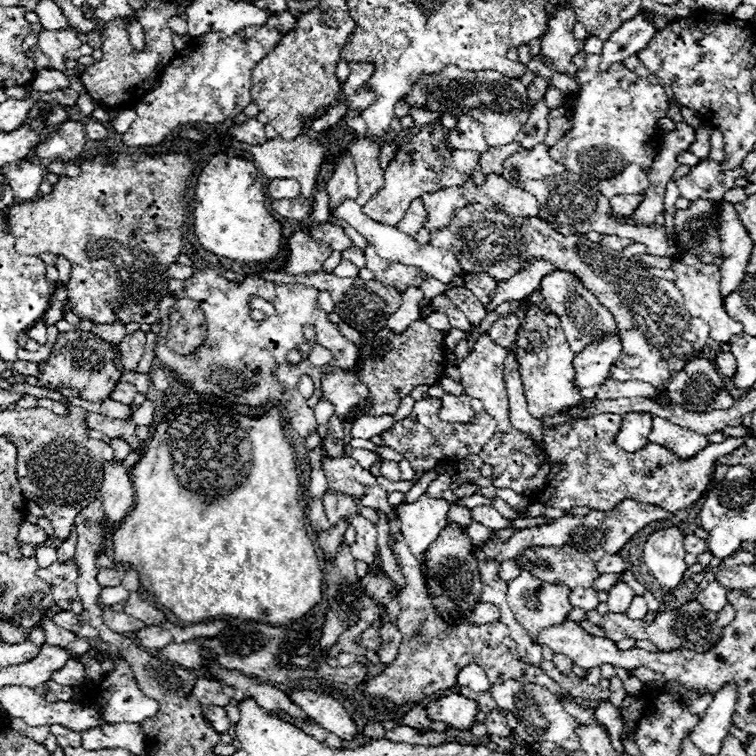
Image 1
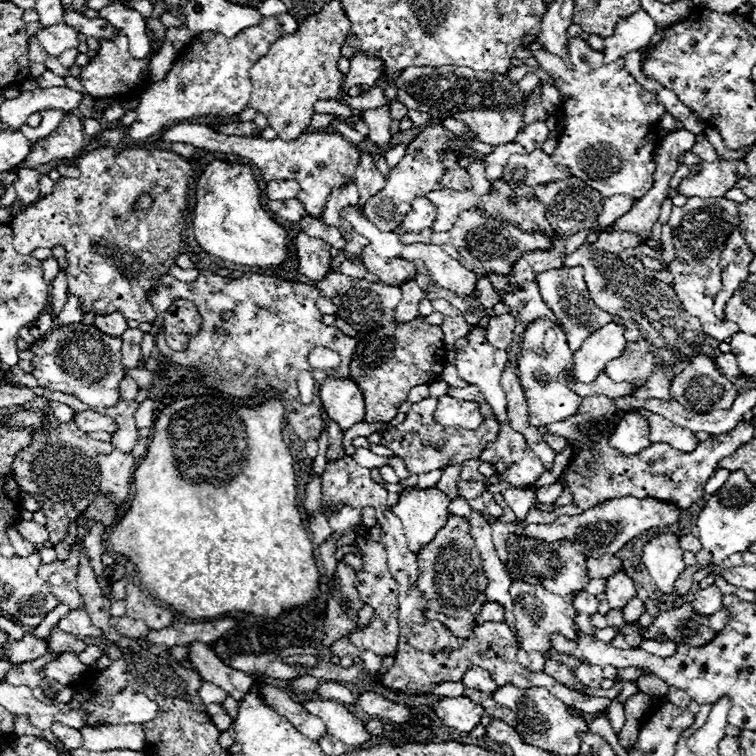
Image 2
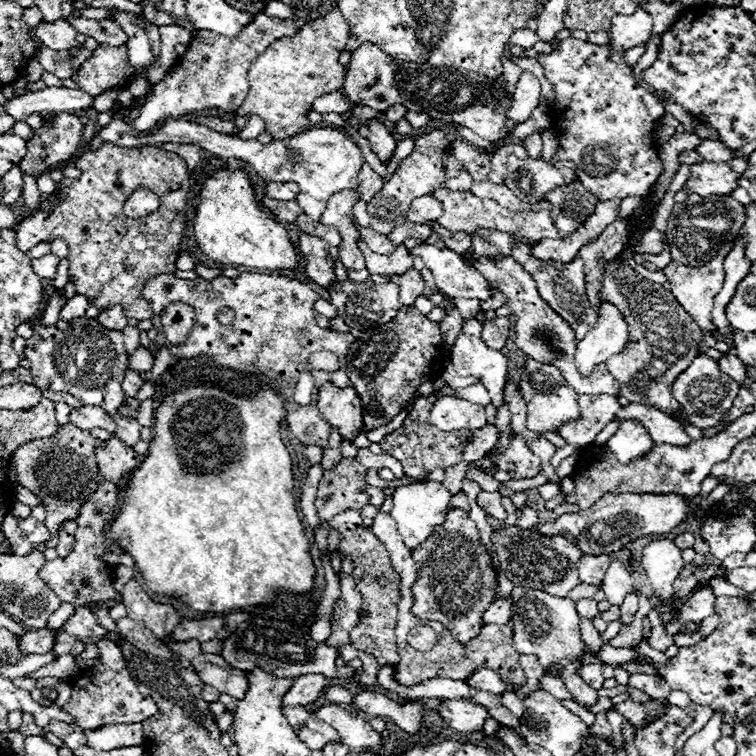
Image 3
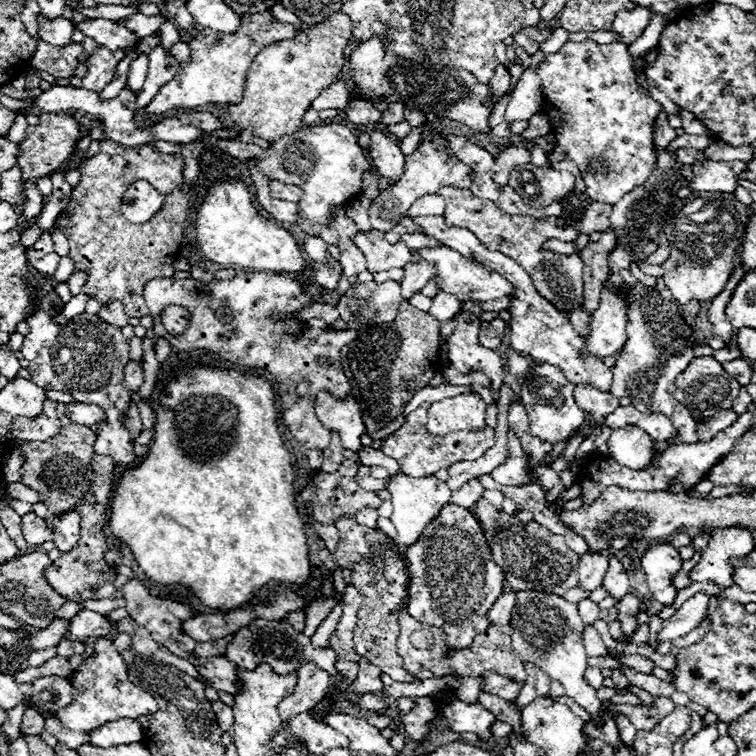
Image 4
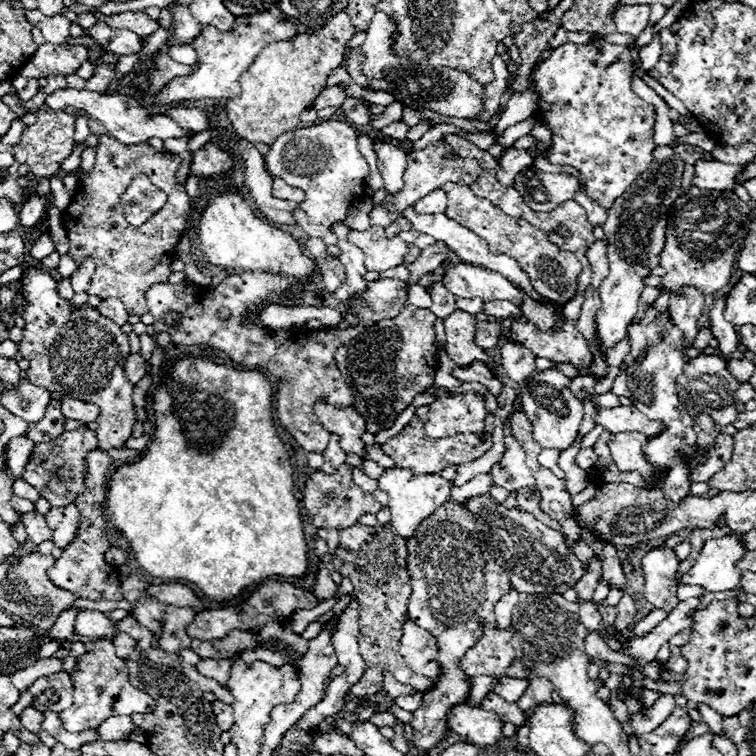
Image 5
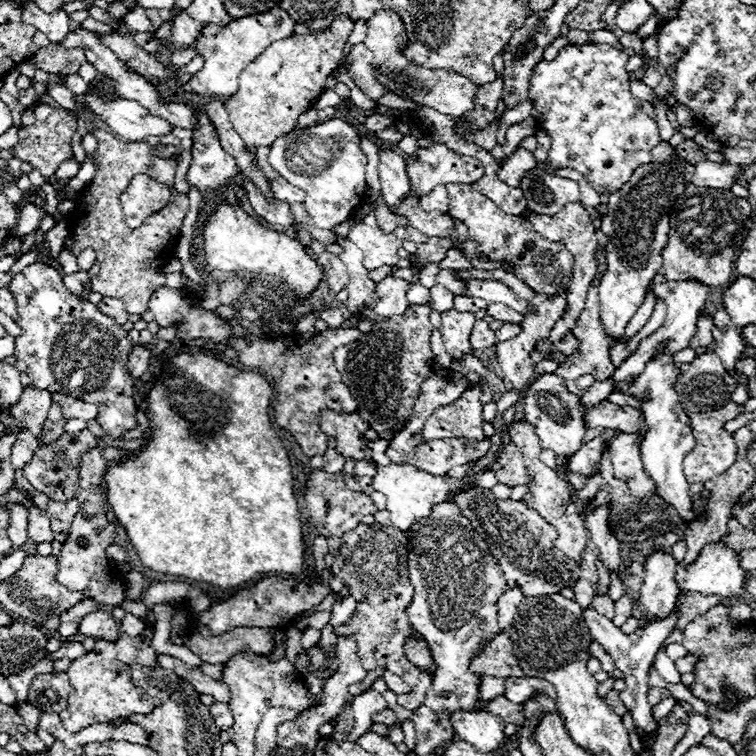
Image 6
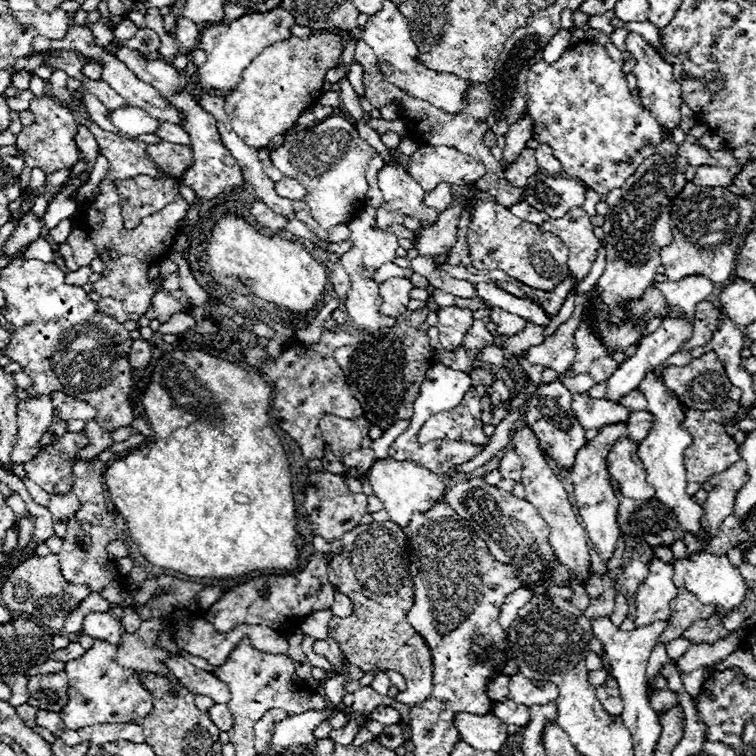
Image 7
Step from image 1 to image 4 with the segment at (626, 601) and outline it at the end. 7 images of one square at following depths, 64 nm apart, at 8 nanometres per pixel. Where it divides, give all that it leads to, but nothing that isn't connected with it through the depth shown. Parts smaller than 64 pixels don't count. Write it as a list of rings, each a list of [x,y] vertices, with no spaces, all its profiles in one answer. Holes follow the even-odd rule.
[[[614,554],[608,556],[608,572],[604,576],[604,584],[602,586],[608,590],[608,594],[616,596],[618,600],[622,596],[626,596],[628,590],[630,590],[628,574],[626,574],[626,570],[622,568],[622,564],[618,562],[618,558]]]

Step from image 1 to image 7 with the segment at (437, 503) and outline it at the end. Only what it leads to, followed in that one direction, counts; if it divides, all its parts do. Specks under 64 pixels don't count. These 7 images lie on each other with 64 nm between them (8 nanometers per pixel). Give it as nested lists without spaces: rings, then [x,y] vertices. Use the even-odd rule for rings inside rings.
[[[374,460],[374,464],[370,466],[368,472],[370,478],[370,486],[374,490],[374,494],[382,500],[386,512],[390,514],[390,520],[396,522],[398,526],[408,526],[412,512],[426,512],[430,510],[436,502],[440,502],[440,498],[446,492],[446,486],[442,484],[442,480],[426,470],[424,466],[418,466],[416,462],[398,462],[398,460]]]

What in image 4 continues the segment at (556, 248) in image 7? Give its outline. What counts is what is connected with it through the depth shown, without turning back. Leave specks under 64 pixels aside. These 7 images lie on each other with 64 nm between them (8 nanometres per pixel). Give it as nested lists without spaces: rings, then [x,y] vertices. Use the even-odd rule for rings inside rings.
[[[440,188],[438,190],[440,196],[444,196],[446,200],[446,208],[444,218],[450,226],[462,226],[468,228],[470,232],[474,232],[490,250],[498,250],[510,258],[514,258],[518,264],[522,264],[522,268],[526,268],[526,272],[530,274],[534,288],[546,298],[550,300],[554,306],[558,306],[562,312],[568,314],[568,320],[574,324],[574,330],[580,336],[586,336],[590,332],[590,320],[592,316],[586,314],[582,310],[582,296],[584,296],[584,280],[582,280],[582,270],[584,264],[580,260],[578,254],[570,254],[570,256],[562,256],[556,252],[542,252],[542,246],[546,240],[552,238],[552,232],[576,232],[574,228],[558,228],[556,218],[548,218],[548,220],[534,220],[530,216],[510,216],[506,212],[502,212],[494,202],[490,200],[482,200],[476,198],[470,190],[466,188]]]

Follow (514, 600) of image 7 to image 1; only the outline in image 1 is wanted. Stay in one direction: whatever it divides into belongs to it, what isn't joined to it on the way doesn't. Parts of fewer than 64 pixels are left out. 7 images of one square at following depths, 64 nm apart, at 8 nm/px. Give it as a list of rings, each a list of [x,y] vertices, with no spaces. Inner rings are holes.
[[[478,602],[474,608],[474,614],[468,618],[470,624],[486,624],[500,620],[500,608],[488,602]]]

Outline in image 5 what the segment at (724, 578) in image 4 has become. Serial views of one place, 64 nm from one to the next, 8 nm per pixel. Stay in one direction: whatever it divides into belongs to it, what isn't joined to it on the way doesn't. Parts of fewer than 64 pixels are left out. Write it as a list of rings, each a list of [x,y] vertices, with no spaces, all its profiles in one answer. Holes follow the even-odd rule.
[[[730,534],[730,536],[724,536],[720,540],[708,540],[704,544],[704,548],[700,550],[700,556],[696,558],[696,564],[682,576],[682,584],[688,584],[688,586],[700,586],[704,588],[706,592],[730,592],[730,590],[736,590],[740,586],[740,576],[742,572],[736,568],[736,562],[742,560],[744,556],[744,546],[742,542],[738,540],[736,534]]]

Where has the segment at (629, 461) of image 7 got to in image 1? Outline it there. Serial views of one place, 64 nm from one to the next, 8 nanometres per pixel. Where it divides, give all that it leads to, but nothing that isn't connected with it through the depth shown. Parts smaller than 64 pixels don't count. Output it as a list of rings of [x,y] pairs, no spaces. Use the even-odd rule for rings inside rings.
[[[628,412],[622,416],[620,432],[616,436],[618,448],[626,452],[638,452],[648,444],[648,434],[652,432],[652,416],[650,414],[640,414],[640,412]]]

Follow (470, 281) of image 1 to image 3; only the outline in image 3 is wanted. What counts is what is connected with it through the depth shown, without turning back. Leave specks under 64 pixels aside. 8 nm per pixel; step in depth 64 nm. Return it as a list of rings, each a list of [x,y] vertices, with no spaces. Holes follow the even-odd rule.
[[[494,292],[494,296],[490,300],[484,300],[480,302],[480,308],[486,312],[486,310],[498,310],[506,304],[506,296],[502,292]]]

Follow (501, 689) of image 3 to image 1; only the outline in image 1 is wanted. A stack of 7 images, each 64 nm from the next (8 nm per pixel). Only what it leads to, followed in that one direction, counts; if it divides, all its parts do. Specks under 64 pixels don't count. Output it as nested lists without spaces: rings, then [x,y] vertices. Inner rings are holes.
[[[470,664],[466,668],[462,668],[460,676],[458,676],[458,686],[468,686],[472,688],[474,692],[486,692],[490,690],[490,682],[488,682],[488,676],[484,674],[482,668],[478,668],[478,664]]]

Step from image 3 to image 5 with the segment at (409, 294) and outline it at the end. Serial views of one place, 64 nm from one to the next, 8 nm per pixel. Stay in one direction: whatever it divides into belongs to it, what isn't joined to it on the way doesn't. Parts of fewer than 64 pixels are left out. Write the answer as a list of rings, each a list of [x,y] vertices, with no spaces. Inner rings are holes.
[[[436,240],[434,244],[422,248],[422,250],[420,250],[420,256],[418,256],[412,264],[408,264],[408,270],[412,272],[412,276],[410,276],[410,280],[408,280],[406,284],[408,284],[408,286],[418,284],[418,278],[420,278],[424,272],[436,270],[436,268],[446,260],[448,252],[450,252],[450,248],[448,248],[444,242],[440,242],[440,240]]]

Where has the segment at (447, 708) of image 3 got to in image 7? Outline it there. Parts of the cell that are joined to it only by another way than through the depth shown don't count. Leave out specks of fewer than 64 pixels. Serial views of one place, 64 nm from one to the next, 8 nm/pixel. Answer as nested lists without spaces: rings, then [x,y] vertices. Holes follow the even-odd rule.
[[[458,712],[454,716],[454,726],[458,728],[462,740],[478,750],[498,752],[508,740],[506,724],[502,724],[502,720],[494,718],[492,714],[478,716],[470,712]]]

